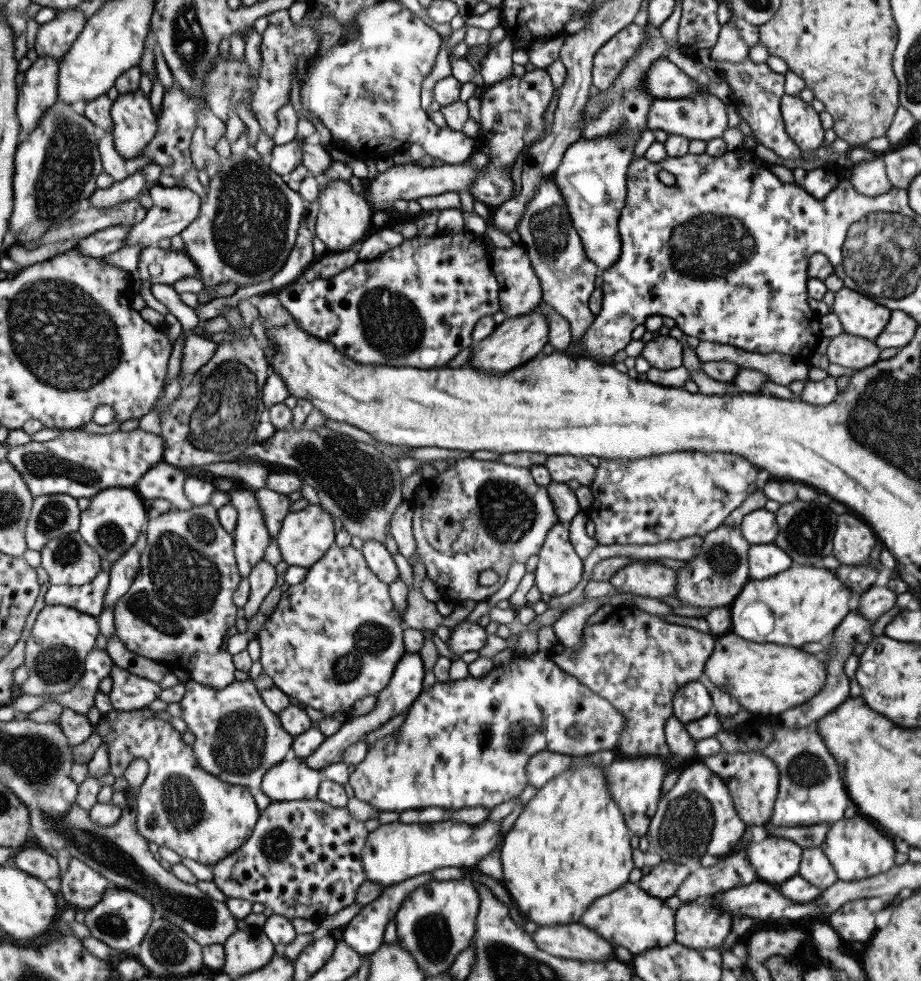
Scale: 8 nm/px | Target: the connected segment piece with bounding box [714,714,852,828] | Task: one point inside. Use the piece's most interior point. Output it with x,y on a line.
810,791

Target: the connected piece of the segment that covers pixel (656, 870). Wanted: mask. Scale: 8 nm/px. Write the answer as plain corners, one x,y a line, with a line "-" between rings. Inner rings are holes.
663,860
650,867
650,871
642,875
636,884
649,896
666,899
675,895
675,888
688,874
689,868
686,865

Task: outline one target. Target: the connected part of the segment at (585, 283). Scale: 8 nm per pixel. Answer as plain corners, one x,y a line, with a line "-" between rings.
551,175
539,182
515,230
527,249
527,257
535,271
535,276
539,278
542,293
540,300
549,304
557,314
561,314
567,320
571,330
571,340
578,342
594,320
587,302
594,290
595,276
600,271
597,265
586,257
579,235
575,232
569,218
567,206

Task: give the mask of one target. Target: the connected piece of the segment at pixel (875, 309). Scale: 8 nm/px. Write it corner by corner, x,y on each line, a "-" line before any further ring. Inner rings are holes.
845,286
834,294
835,298
832,303
832,313
837,316
843,332
873,341
881,330
883,330
885,324
887,324
890,317
890,310
871,301
867,296
862,296

